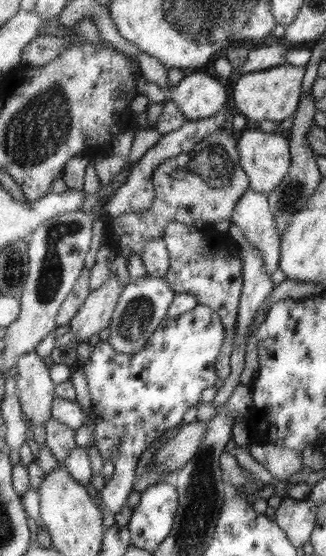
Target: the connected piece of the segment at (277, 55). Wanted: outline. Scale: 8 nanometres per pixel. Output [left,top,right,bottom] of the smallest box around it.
[231,43,291,81]

